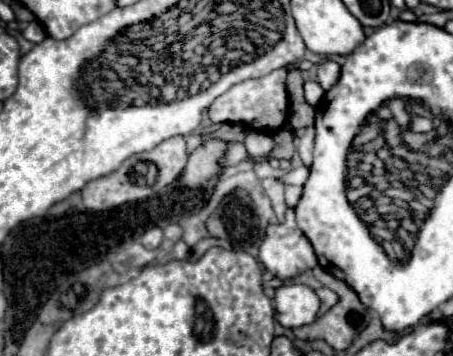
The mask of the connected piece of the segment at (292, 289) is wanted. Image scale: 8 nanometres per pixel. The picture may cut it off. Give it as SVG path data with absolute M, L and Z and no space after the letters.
M281 285L275 293L277 321L287 329L297 329L317 319L319 297L307 285Z

